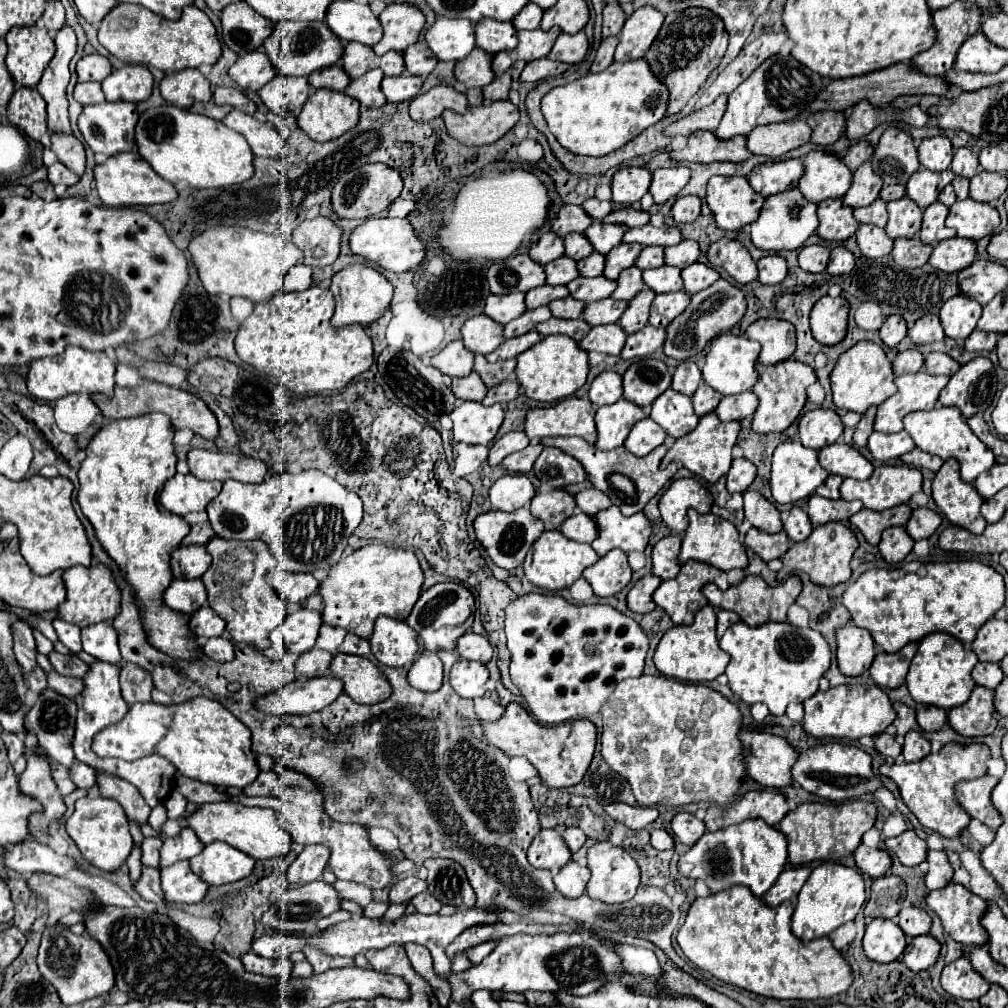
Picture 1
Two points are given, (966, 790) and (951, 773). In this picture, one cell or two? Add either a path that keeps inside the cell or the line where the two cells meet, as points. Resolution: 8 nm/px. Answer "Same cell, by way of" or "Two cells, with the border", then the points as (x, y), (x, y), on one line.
Two cells, with the border (971, 819), (970, 815), (956, 800), (955, 785), (962, 780), (973, 780), (987, 774)

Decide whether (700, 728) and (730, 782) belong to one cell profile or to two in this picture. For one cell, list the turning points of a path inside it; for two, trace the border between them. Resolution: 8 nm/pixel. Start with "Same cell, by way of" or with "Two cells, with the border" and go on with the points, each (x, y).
Same cell, by way of (702, 758), (718, 766)

